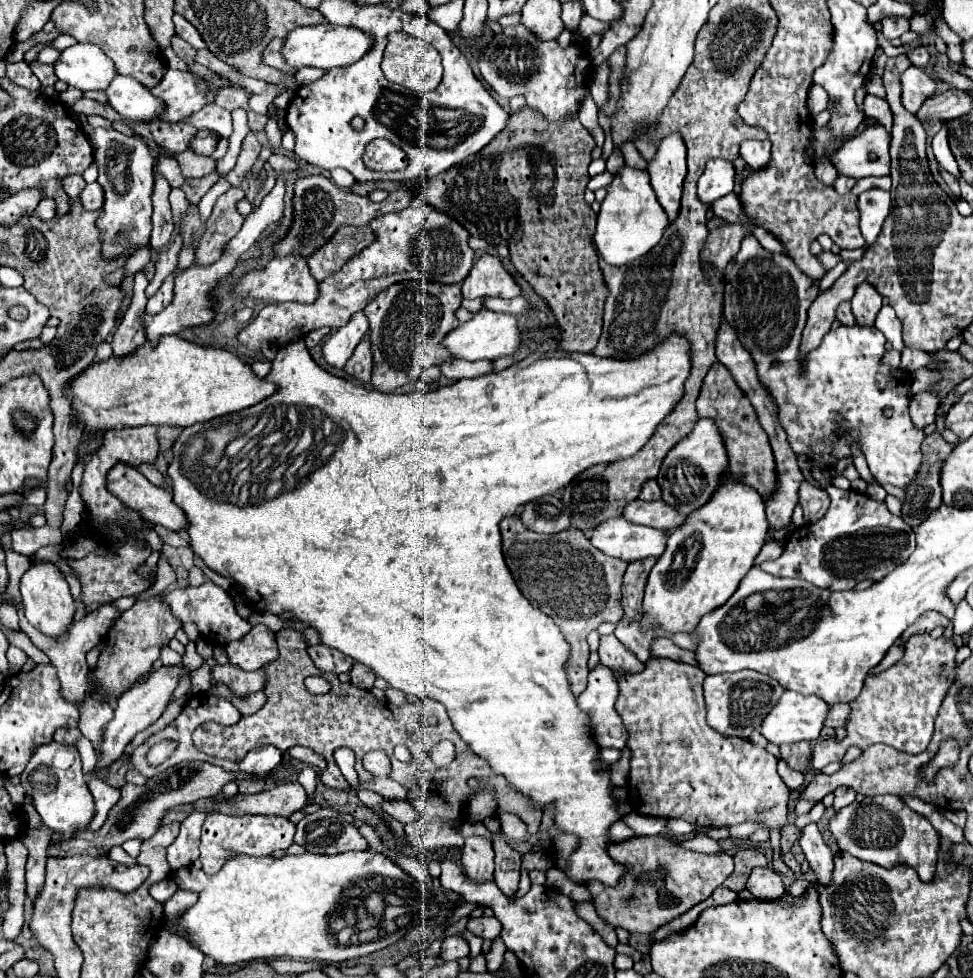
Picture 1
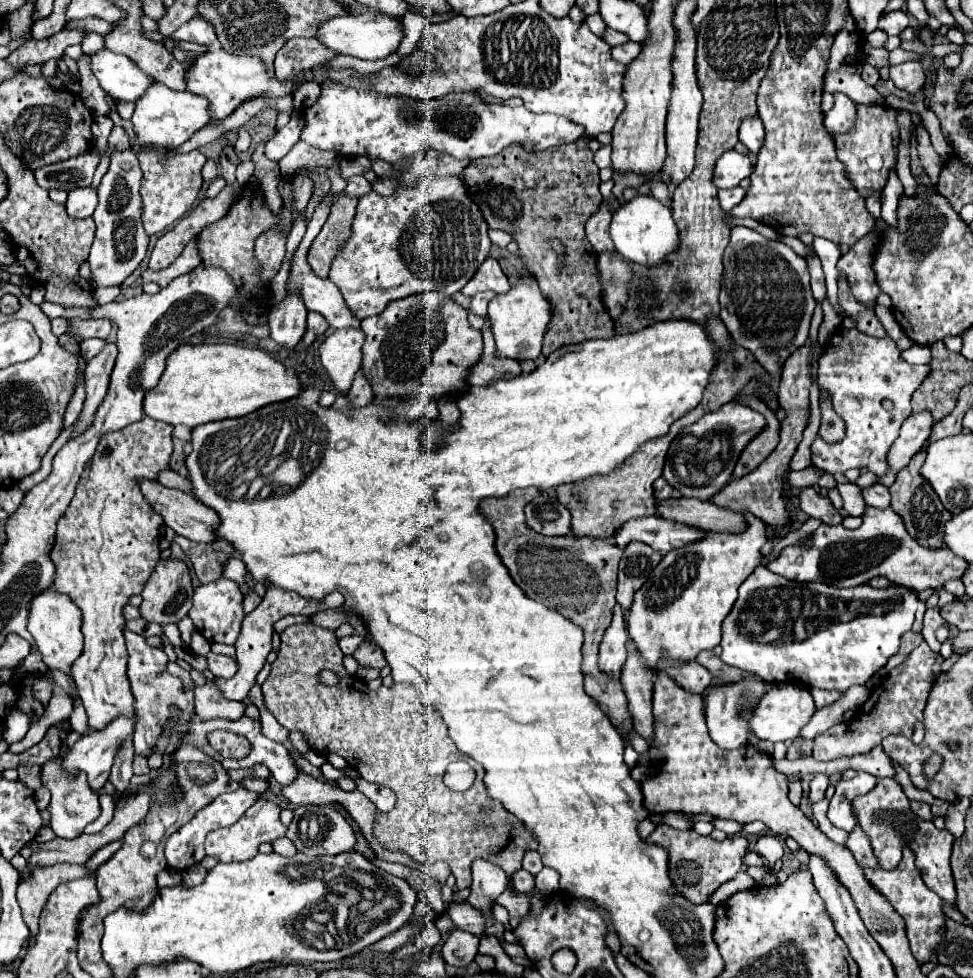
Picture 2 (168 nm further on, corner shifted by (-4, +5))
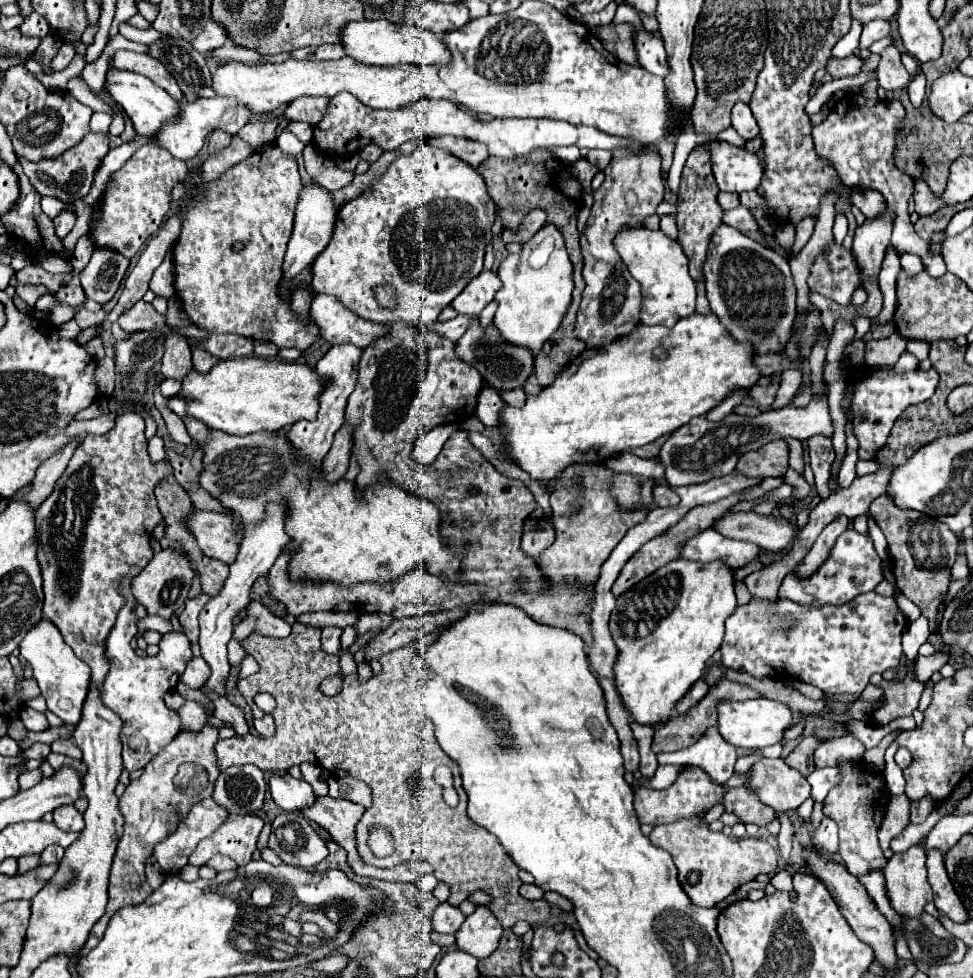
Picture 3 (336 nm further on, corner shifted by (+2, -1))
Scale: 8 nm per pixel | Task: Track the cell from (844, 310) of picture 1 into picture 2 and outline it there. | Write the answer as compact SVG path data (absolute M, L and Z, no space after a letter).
M838 278L838 286L840 286L838 304L840 304L840 308L846 312L846 316L856 322L856 328L858 328L860 332L868 334L868 336L876 336L876 338L886 336L880 320L878 320L876 314L874 314L874 308L860 304L860 302L852 296L846 280Z

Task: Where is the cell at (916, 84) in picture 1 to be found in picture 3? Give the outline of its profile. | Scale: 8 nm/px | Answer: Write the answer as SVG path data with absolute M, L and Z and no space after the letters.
M888 46L888 48L882 50L876 74L878 74L878 84L884 90L900 92L900 90L904 90L910 84L910 74L902 66L900 52L898 52L896 46Z

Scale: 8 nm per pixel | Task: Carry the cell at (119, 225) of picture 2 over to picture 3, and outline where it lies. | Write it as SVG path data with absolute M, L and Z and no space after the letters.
M94 250L90 264L82 270L82 288L90 300L106 304L116 294L130 260L114 250Z

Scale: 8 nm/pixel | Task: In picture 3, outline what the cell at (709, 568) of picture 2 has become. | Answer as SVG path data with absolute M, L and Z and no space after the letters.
M684 558L674 560L616 598L616 608L610 614L610 634L618 648L614 684L634 722L658 728L674 716L676 704L684 698L690 686L704 676L708 660L720 648L724 638L724 622L734 610L736 594L732 570L718 560L710 564Z

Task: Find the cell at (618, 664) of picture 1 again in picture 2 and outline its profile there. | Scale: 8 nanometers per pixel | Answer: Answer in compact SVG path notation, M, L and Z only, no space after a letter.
M629 637L627 644L628 660L622 668L622 688L628 698L628 710L632 714L634 730L646 738L652 740L654 732L654 717L652 714L652 694L656 672L648 672L644 664L640 664L640 652L635 643Z

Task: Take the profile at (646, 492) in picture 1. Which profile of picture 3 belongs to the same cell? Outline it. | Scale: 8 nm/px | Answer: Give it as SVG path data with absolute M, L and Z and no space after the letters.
M658 484L658 486L654 486L654 502L658 506L674 506L680 502L680 498L672 488Z

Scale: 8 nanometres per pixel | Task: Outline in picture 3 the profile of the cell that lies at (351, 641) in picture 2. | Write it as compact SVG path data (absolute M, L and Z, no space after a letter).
M324 626L322 628L322 648L324 648L324 652L338 654L340 634L342 634L342 628L338 628L338 626Z

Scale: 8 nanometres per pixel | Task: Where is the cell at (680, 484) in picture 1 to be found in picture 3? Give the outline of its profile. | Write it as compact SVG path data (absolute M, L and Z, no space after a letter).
M824 386L824 396L810 400L808 406L786 406L782 410L768 410L760 416L738 416L728 414L722 422L708 422L704 418L692 418L690 424L678 428L662 446L660 462L666 468L666 480L670 486L690 486L702 484L710 478L726 476L736 468L734 456L742 456L742 452L758 450L764 444L780 438L796 438L808 440L814 434L824 434L832 438L834 424L828 408L828 386Z

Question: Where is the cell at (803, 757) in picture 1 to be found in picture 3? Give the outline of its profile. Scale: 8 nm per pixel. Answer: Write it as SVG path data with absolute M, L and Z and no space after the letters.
M808 736L808 738L802 738L802 742L792 750L792 754L784 760L790 768L798 770L802 776L808 776L814 772L814 750L818 748L818 740L816 736Z

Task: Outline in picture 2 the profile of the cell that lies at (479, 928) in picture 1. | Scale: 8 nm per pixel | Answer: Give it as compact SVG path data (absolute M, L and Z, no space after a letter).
M468 902L454 904L448 908L448 914L456 928L462 928L466 932L472 932L476 936L484 934L484 914L476 912L476 908L470 908Z

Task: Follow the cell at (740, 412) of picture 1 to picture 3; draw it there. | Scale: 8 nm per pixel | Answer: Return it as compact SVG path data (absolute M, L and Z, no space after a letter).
M784 440L770 442L756 452L746 452L738 460L738 470L746 476L760 478L782 478L788 470L788 444Z

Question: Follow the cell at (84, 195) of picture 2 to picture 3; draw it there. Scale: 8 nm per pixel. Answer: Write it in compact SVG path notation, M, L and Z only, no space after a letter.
M62 212L58 218L54 218L54 226L56 226L56 234L58 238L66 238L66 234L72 230L76 222L76 216L70 212Z

